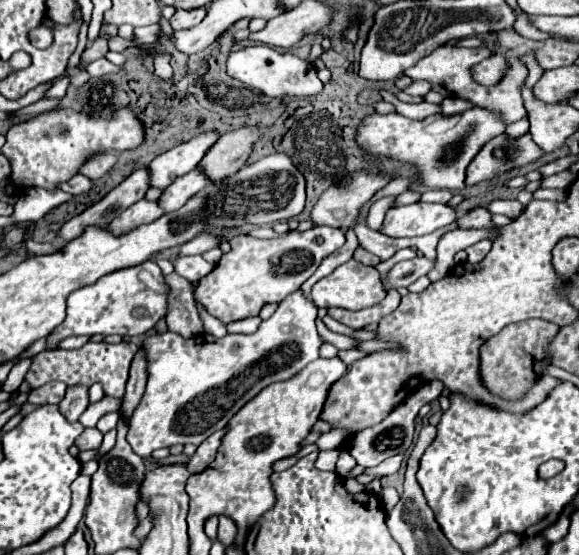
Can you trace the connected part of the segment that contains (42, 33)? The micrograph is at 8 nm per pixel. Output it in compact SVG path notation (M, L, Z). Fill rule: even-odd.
M42 26L30 34L30 42L34 42L36 48L48 48L52 46L52 30L48 26Z

